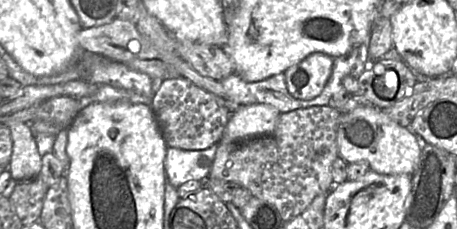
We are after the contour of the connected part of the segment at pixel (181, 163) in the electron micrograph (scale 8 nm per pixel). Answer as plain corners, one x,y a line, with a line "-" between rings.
218,144
204,150
184,150
167,147
165,157
165,172
168,182
178,188
190,180
206,181
210,173
210,166
200,166
202,157
213,162

